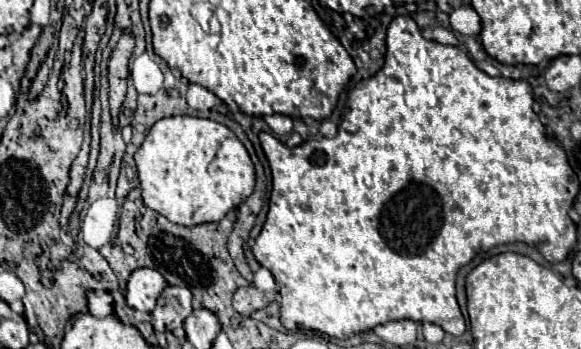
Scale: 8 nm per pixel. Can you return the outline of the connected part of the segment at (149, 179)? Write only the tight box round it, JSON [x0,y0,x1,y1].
[135,115,255,227]

